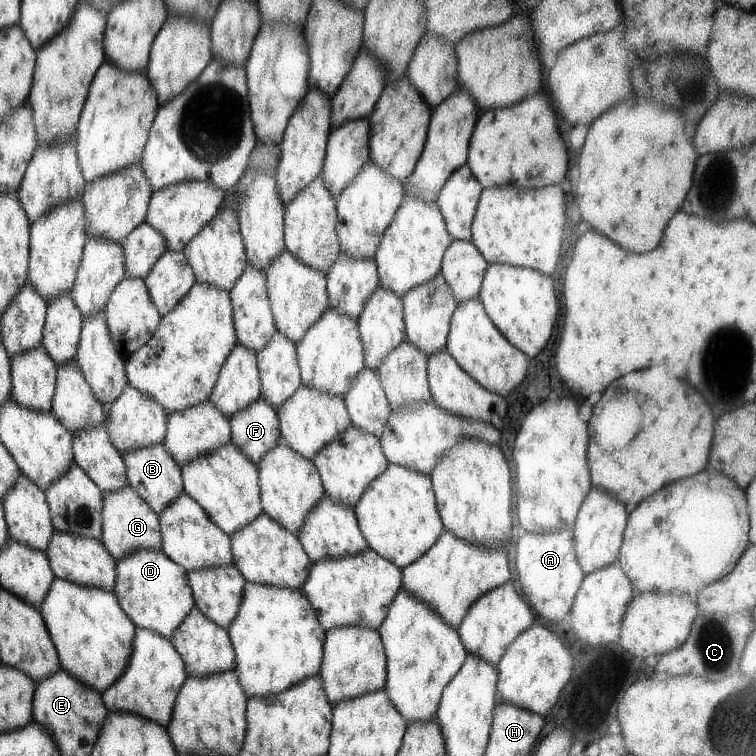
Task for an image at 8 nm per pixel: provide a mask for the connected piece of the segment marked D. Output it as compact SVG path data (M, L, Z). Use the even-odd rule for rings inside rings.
M137 550L116 561L114 593L136 627L169 639L195 605L193 590L187 583L187 570L172 562L164 551Z

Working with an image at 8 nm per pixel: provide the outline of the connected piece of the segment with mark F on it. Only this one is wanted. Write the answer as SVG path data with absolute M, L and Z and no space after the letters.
M260 395L244 410L229 418L231 441L238 446L255 465L276 444L281 430L277 409Z

